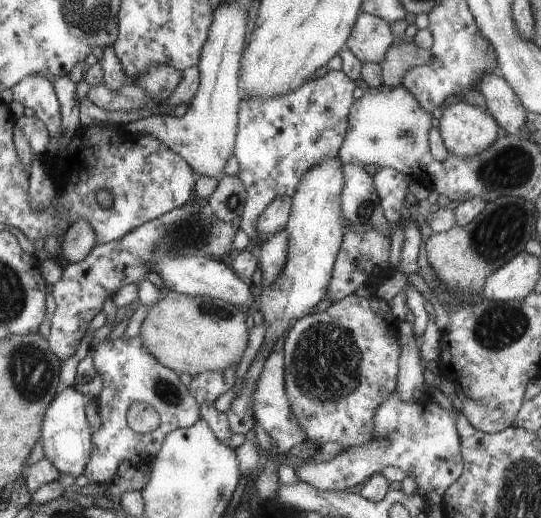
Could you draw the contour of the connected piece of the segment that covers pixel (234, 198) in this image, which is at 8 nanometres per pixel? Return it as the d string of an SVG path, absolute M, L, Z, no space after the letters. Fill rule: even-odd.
M223 174L213 194L203 203L217 219L231 222L235 217L242 215L245 201L247 201L247 193L241 179L237 175Z

